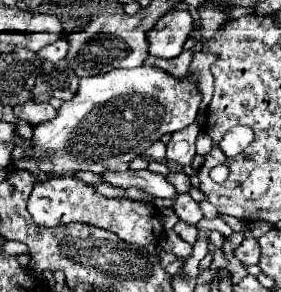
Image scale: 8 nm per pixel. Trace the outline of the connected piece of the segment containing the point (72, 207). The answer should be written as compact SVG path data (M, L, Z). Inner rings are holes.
M51 176L43 184L37 184L27 200L27 210L31 212L37 226L61 226L69 222L83 222L117 234L121 240L137 246L157 244L163 234L163 224L159 212L149 202L137 202L129 198L105 198L93 190L93 186L73 178L73 176Z

